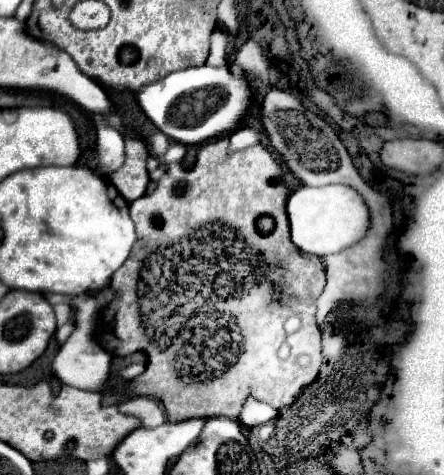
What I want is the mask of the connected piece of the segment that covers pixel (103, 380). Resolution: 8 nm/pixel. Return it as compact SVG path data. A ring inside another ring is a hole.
M44 294L44 298L52 304L58 302L66 302L76 310L76 330L74 334L66 340L66 344L60 348L60 352L56 354L54 362L52 362L52 374L58 376L64 384L74 386L74 388L82 388L88 392L102 392L108 388L110 376L112 376L112 356L102 350L94 340L94 324L96 324L96 300L92 294L84 294L84 296L76 296L76 298L68 298L68 296L60 296L60 294Z

